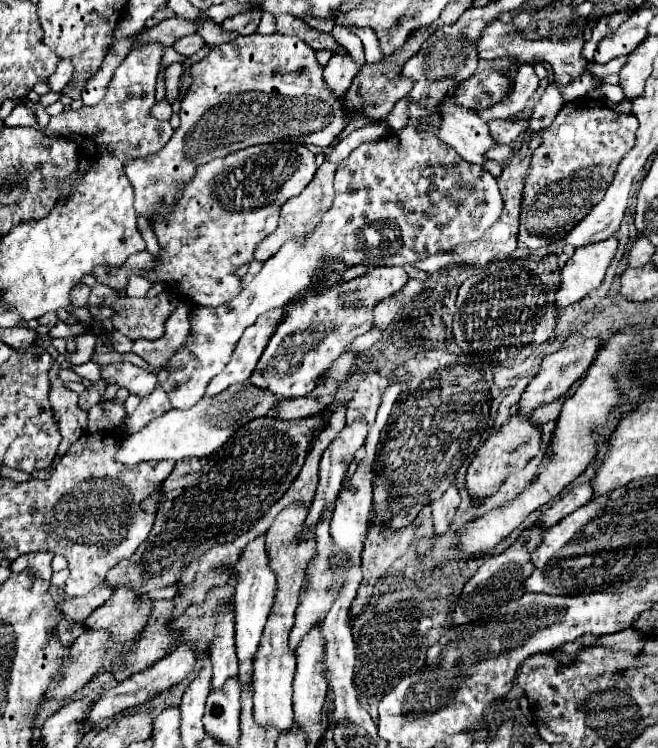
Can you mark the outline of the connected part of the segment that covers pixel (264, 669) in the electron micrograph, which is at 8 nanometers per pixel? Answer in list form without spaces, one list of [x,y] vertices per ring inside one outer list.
[[[293,502],[283,508],[271,528],[267,530],[267,554],[269,566],[277,576],[277,594],[271,614],[267,616],[267,624],[263,630],[263,638],[259,650],[255,654],[253,666],[253,684],[255,684],[255,720],[261,726],[275,724],[279,732],[287,732],[293,726],[293,674],[295,674],[295,652],[289,648],[289,632],[295,624],[295,610],[299,604],[299,594],[307,584],[307,562],[315,556],[315,528],[303,526],[307,518],[309,504]]]

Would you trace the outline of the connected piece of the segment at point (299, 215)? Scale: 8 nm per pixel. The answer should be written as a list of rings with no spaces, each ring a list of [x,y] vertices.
[[[323,162],[319,166],[319,170],[315,172],[315,178],[313,182],[309,182],[309,186],[303,190],[303,194],[299,196],[293,196],[289,198],[283,208],[281,208],[281,216],[279,216],[279,226],[275,230],[275,234],[269,234],[257,248],[255,248],[255,260],[259,262],[265,262],[269,260],[271,256],[275,256],[279,252],[279,248],[287,242],[287,240],[295,240],[295,238],[303,238],[303,234],[309,234],[317,224],[319,224],[319,218],[323,216],[323,210],[329,210],[331,202],[333,202],[333,176],[335,176],[335,170],[337,170],[337,164],[331,164],[331,162]]]

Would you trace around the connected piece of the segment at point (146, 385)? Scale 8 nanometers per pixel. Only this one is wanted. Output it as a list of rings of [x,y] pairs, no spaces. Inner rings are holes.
[[[117,362],[101,366],[101,380],[109,384],[117,384],[119,388],[127,388],[129,394],[137,398],[145,398],[151,394],[151,388],[157,386],[155,374],[149,374],[145,368],[133,366],[131,362]]]

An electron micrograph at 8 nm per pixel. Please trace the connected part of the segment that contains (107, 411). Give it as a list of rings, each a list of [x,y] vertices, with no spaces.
[[[113,400],[99,402],[89,410],[89,432],[103,432],[117,426],[125,418],[125,406]]]

